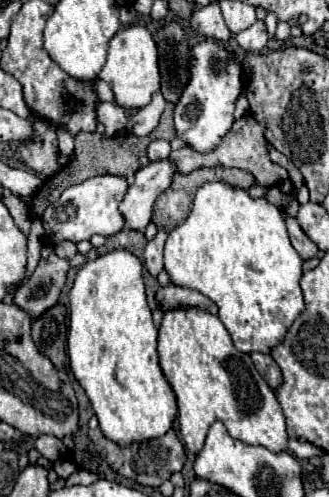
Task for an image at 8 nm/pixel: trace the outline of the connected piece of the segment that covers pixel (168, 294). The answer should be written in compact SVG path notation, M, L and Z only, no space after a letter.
M175 284L159 286L159 290L157 290L157 302L159 302L161 310L177 308L177 306L197 306L201 310L207 310L209 314L217 314L219 312L217 304L211 302L201 292L189 290L189 288L181 288L181 286L175 286Z

